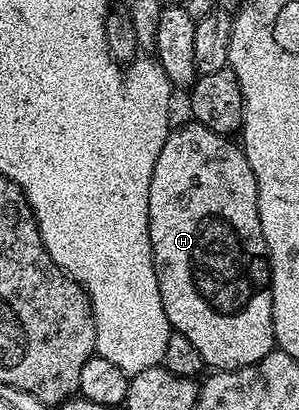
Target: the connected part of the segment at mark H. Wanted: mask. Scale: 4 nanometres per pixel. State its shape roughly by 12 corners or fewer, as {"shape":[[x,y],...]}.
{"shape":[[174,127],[151,174],[170,329],[210,369],[275,348],[255,174]]}

